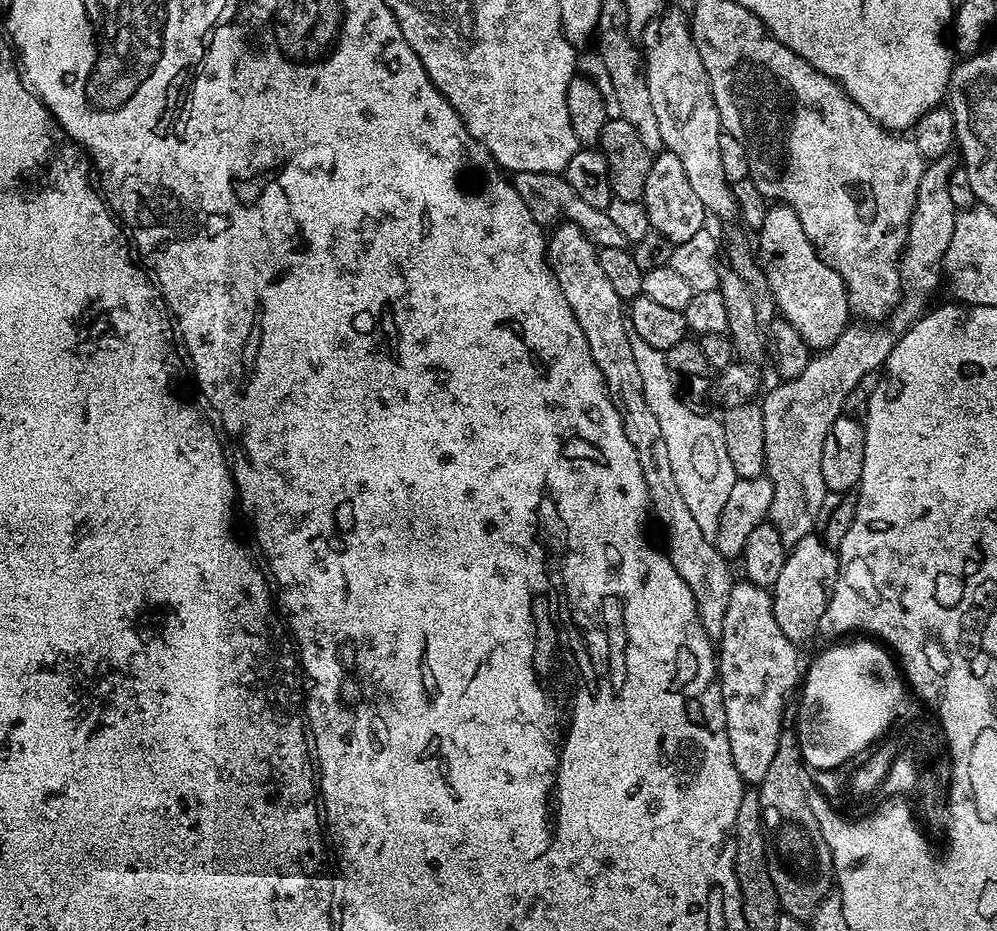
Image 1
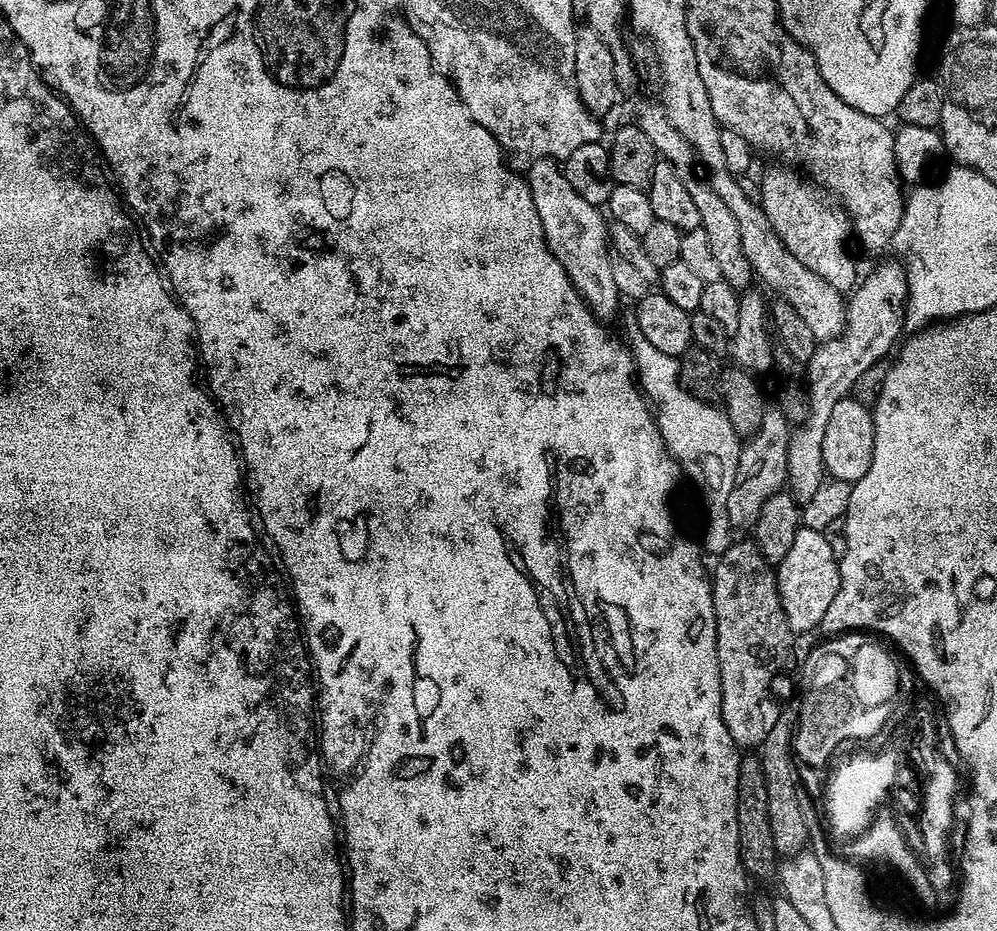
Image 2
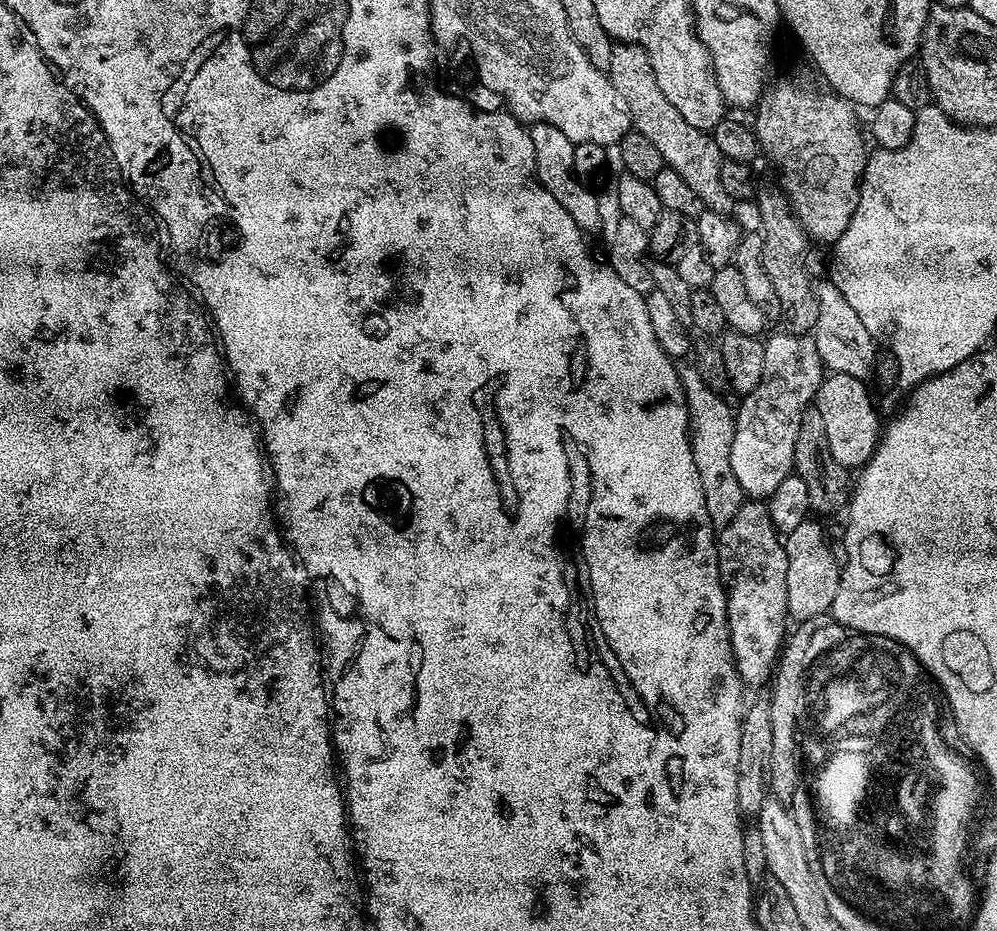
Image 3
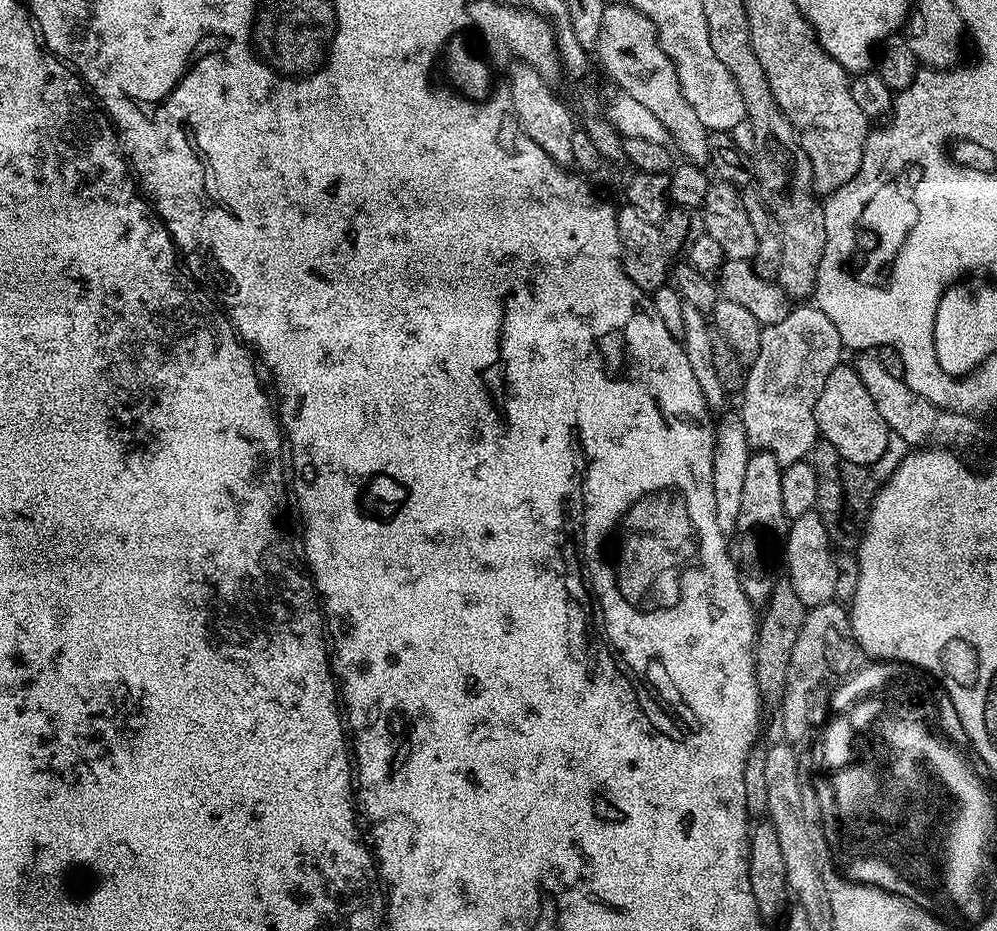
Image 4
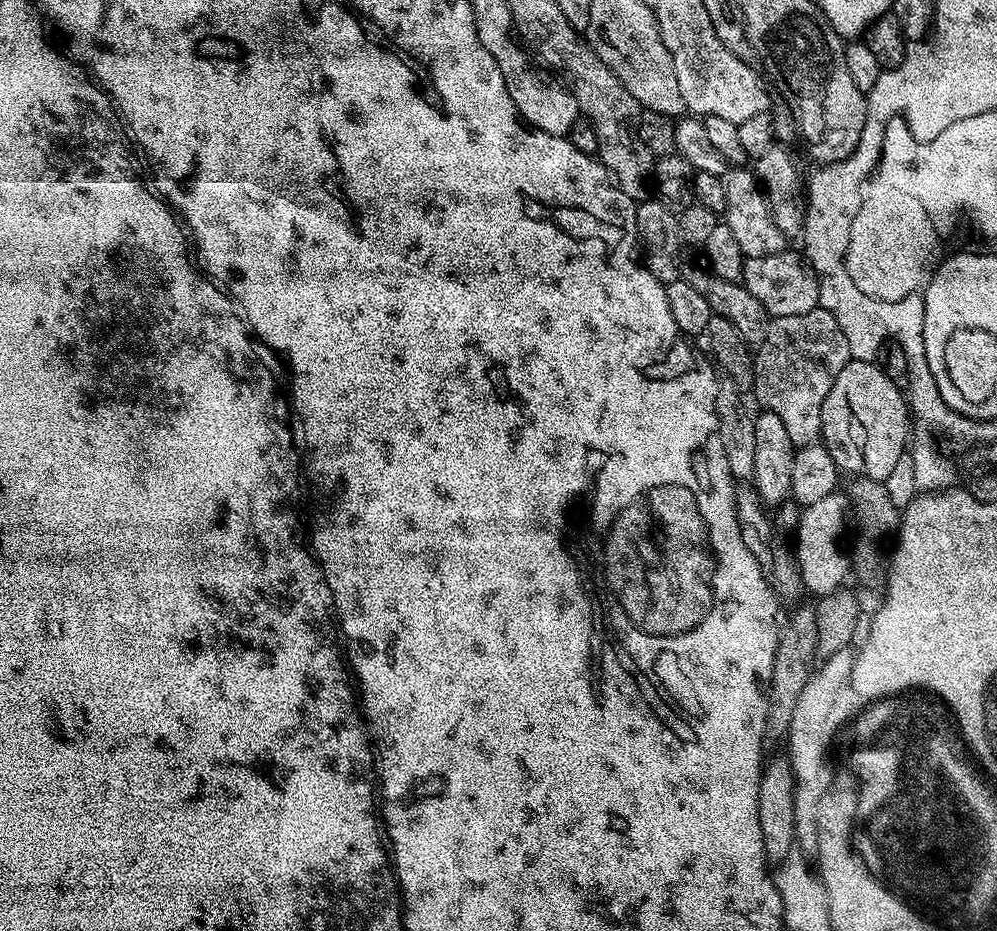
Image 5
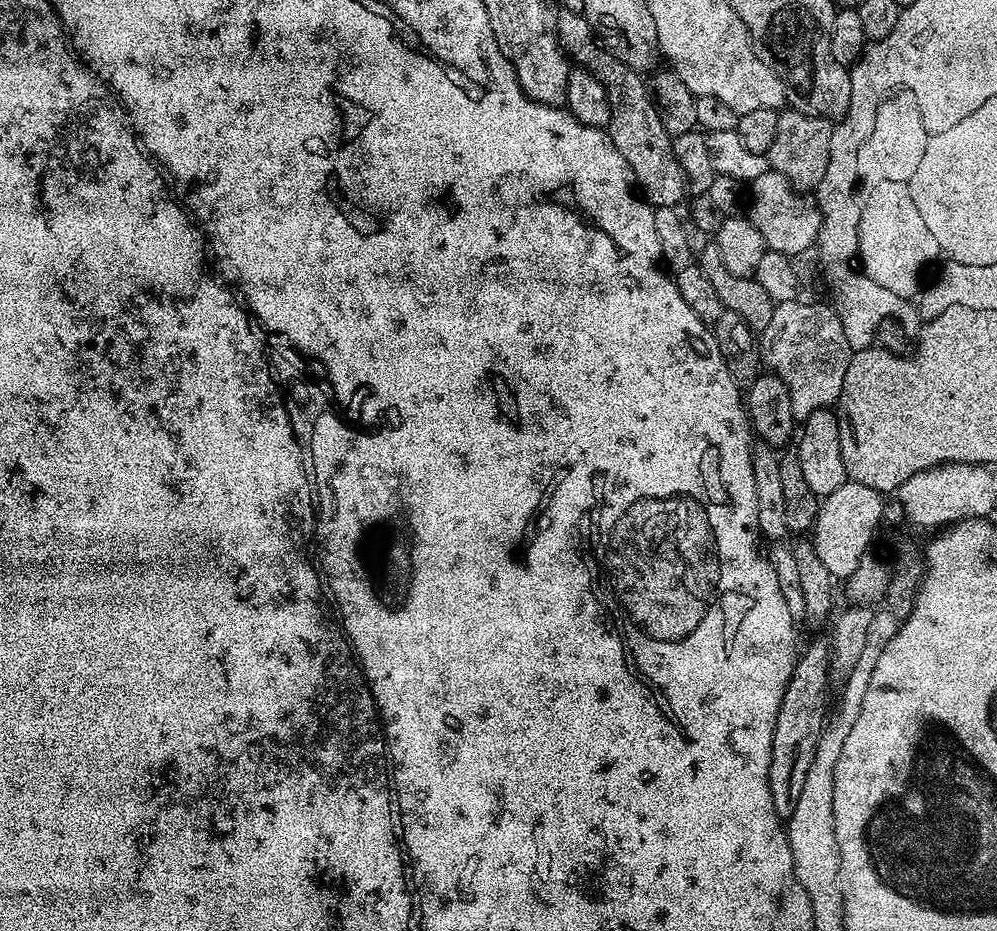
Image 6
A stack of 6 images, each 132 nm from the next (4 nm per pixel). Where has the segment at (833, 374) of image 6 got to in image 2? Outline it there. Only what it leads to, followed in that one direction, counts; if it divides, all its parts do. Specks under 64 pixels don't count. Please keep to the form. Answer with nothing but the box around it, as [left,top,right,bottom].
[726,407,790,529]

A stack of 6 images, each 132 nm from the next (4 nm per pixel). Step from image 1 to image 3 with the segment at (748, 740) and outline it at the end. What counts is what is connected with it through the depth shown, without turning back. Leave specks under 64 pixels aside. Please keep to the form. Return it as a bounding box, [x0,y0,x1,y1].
[716,498,788,689]

